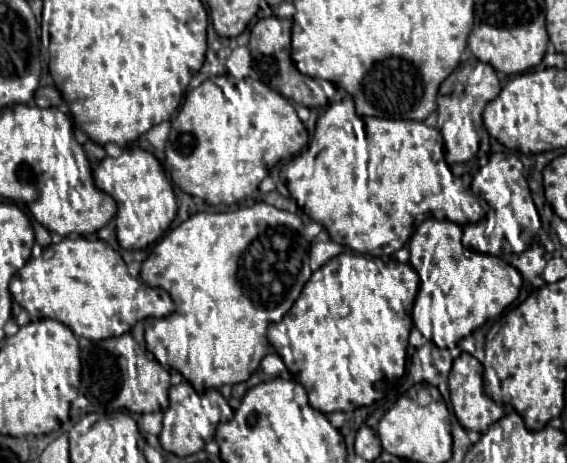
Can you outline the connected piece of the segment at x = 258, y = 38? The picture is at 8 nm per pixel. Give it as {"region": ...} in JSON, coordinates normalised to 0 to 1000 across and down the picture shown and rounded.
{"region":[[[487,35],[464,39],[444,58],[441,71],[441,110],[448,127],[448,149],[459,162],[459,175],[476,192],[490,197],[504,214],[529,222],[543,233],[575,231],[589,220],[594,186],[580,175],[533,162],[519,140],[511,117],[515,48]]]}

